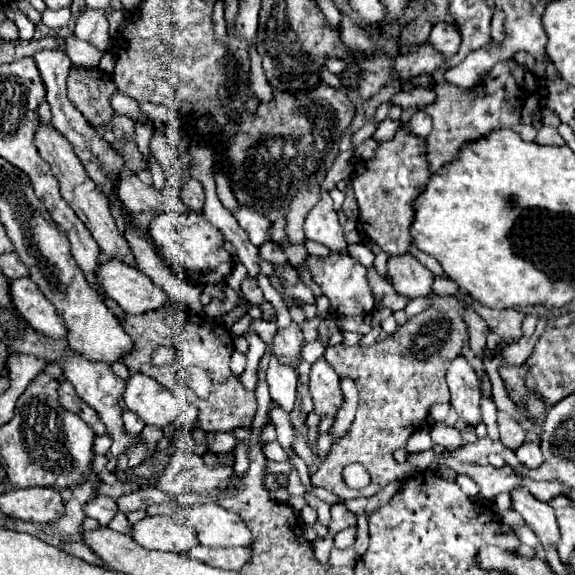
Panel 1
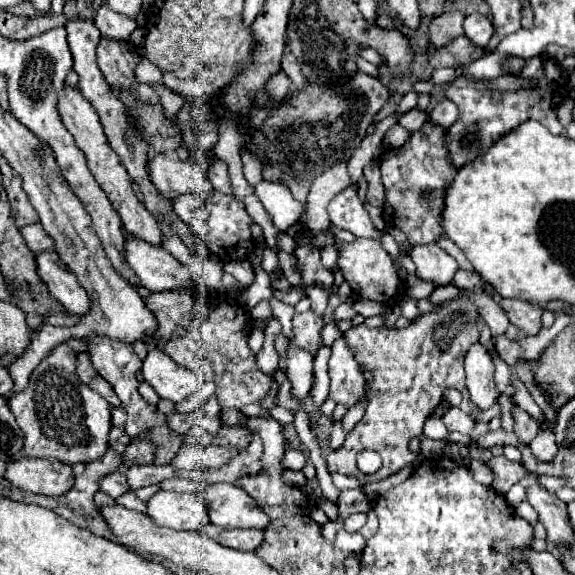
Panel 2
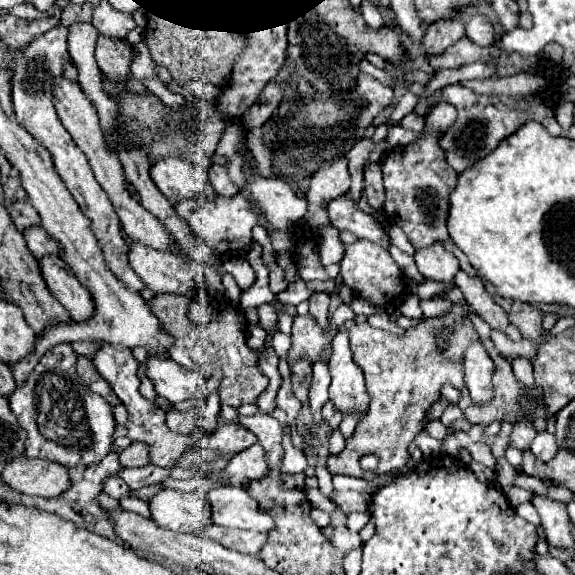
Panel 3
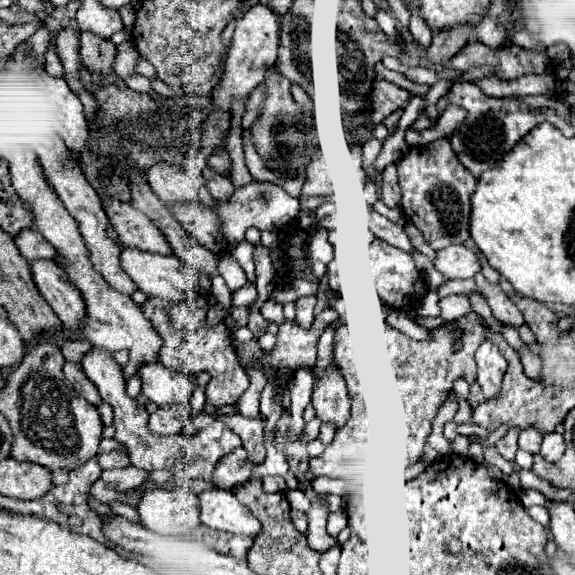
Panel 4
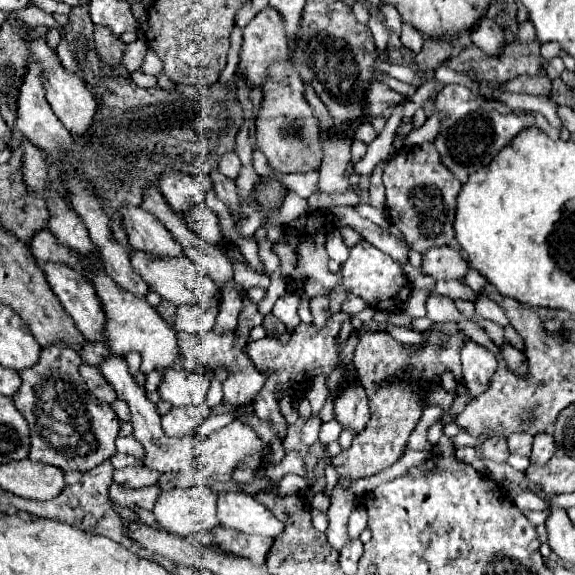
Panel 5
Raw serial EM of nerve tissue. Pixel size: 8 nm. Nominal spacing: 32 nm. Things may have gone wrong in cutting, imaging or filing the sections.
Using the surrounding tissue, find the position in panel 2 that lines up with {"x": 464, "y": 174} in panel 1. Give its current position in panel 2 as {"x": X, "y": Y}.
{"x": 490, "y": 163}

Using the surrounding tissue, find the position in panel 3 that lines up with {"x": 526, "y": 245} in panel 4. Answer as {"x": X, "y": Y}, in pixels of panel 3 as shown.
{"x": 507, "y": 246}

